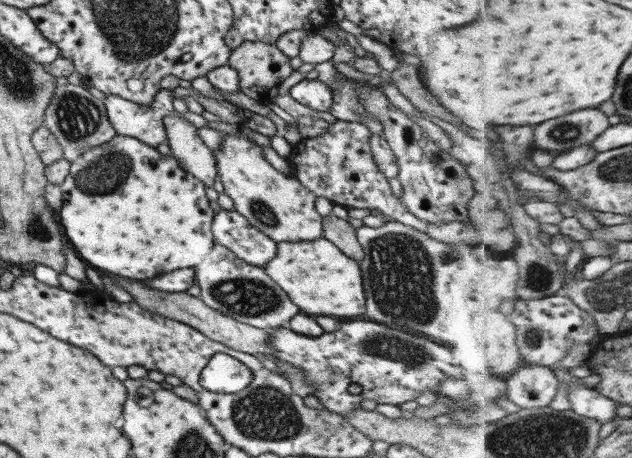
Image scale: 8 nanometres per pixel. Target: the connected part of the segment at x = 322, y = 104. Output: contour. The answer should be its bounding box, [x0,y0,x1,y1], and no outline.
[288,79,332,112]

